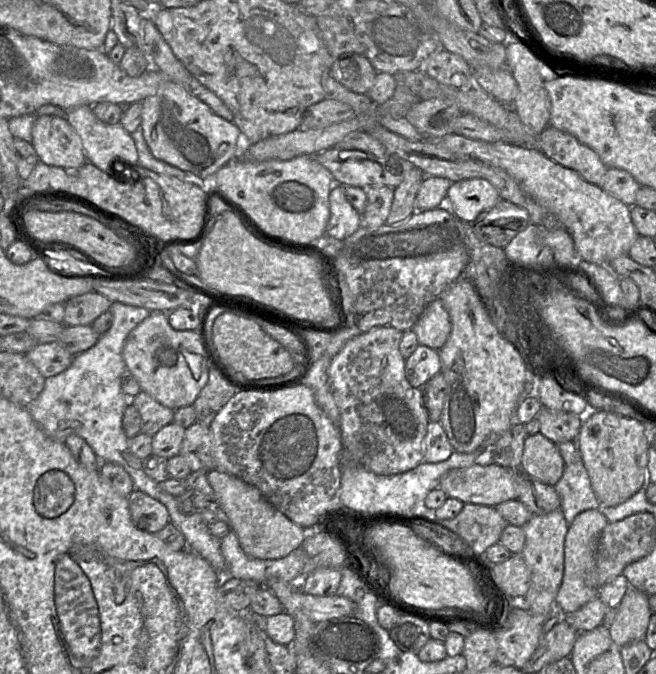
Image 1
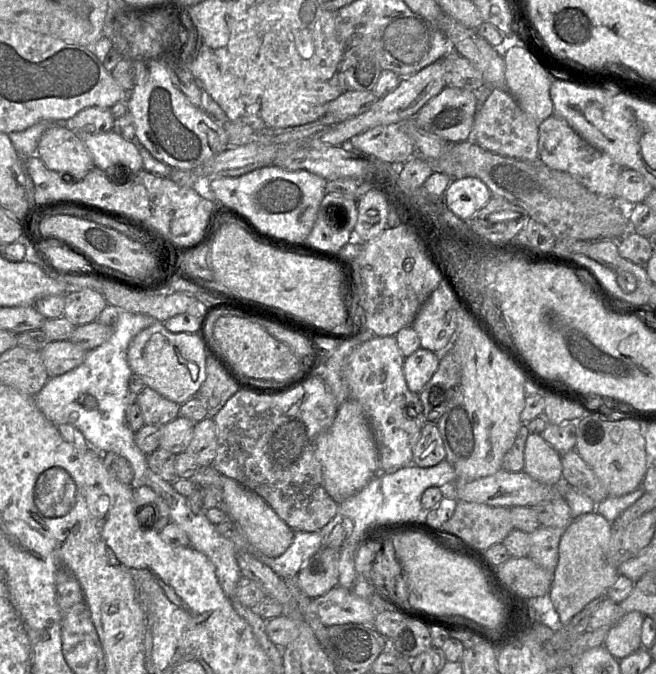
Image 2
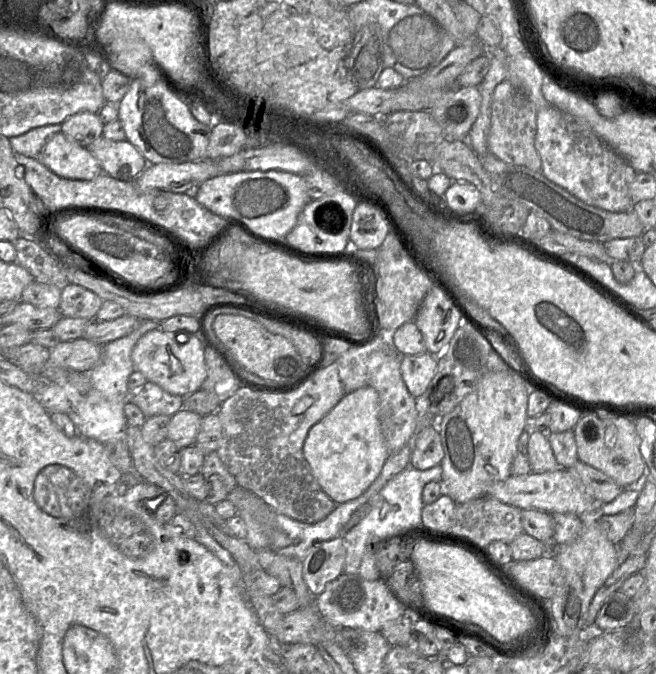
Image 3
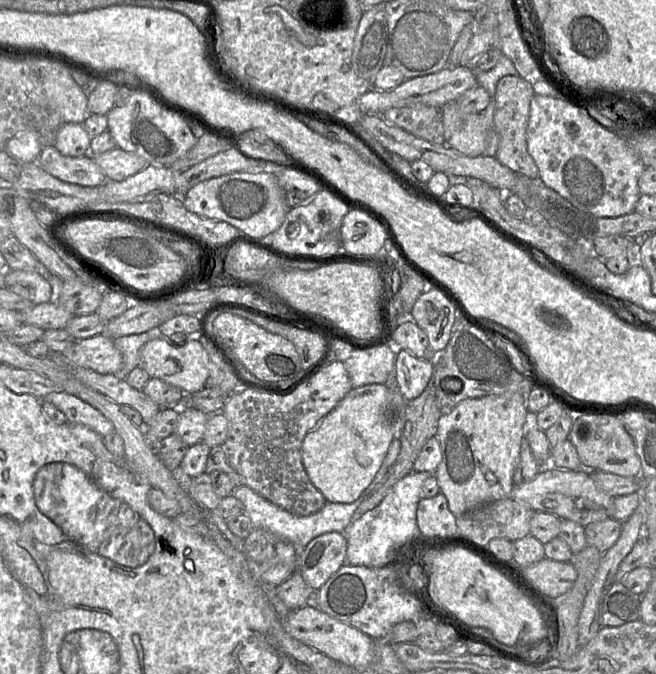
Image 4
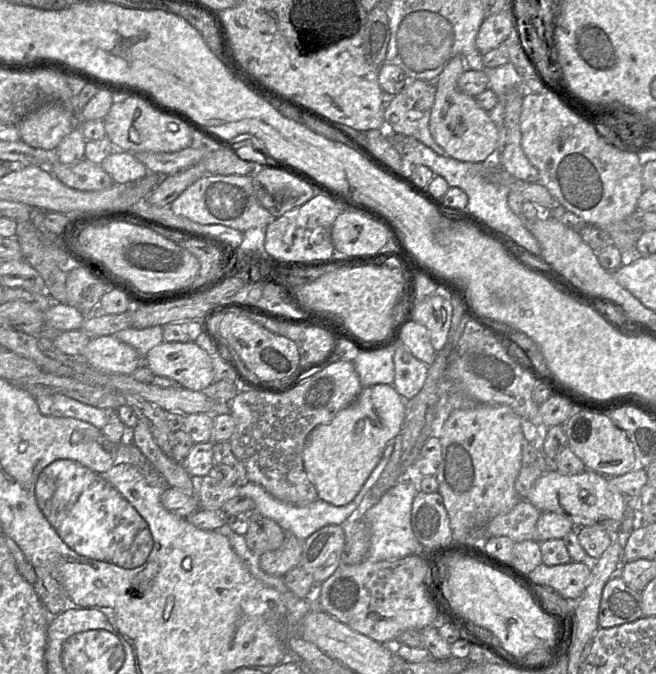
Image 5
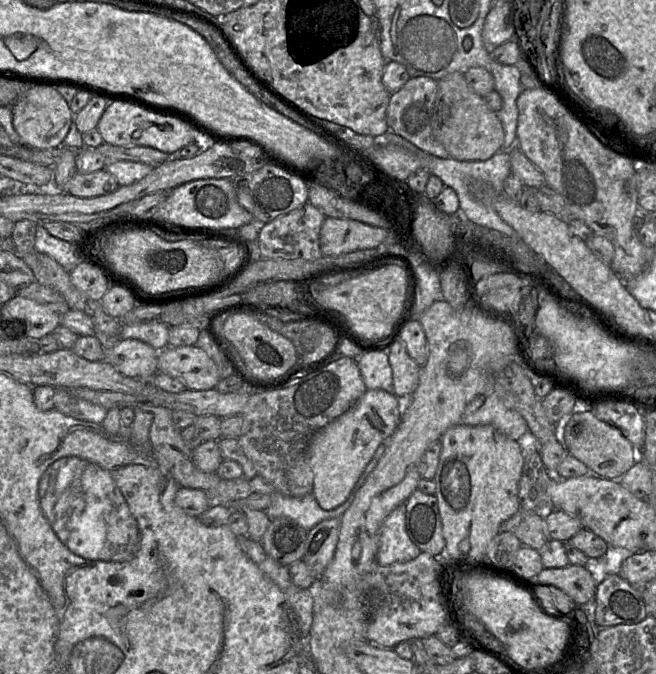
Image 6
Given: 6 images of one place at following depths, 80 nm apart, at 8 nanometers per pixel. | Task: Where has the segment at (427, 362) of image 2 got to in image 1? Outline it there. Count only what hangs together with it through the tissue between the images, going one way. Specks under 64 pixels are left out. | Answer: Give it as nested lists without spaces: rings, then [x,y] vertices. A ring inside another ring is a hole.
[[[418,344],[409,358],[405,359],[405,376],[414,388],[422,388],[441,371],[439,351]]]

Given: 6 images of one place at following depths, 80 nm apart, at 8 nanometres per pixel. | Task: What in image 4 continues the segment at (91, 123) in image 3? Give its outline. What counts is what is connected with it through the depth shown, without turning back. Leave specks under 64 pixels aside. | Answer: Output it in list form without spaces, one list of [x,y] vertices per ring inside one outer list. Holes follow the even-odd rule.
[[[65,123],[56,131],[54,146],[65,155],[80,157],[89,154],[92,138],[81,123]]]

